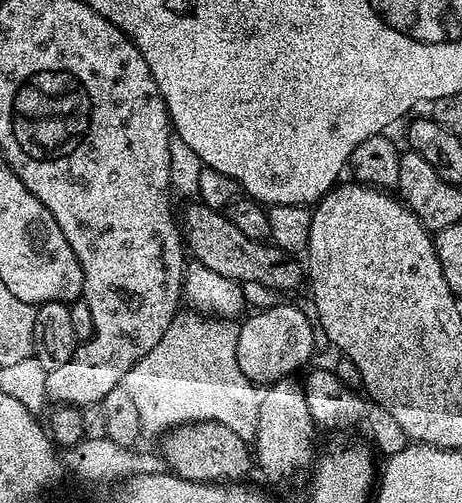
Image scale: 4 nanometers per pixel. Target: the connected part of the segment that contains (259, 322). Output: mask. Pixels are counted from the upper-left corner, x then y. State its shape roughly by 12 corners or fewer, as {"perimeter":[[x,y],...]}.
{"perimeter":[[291,305],[240,324],[237,363],[256,383],[298,374],[317,329]]}

